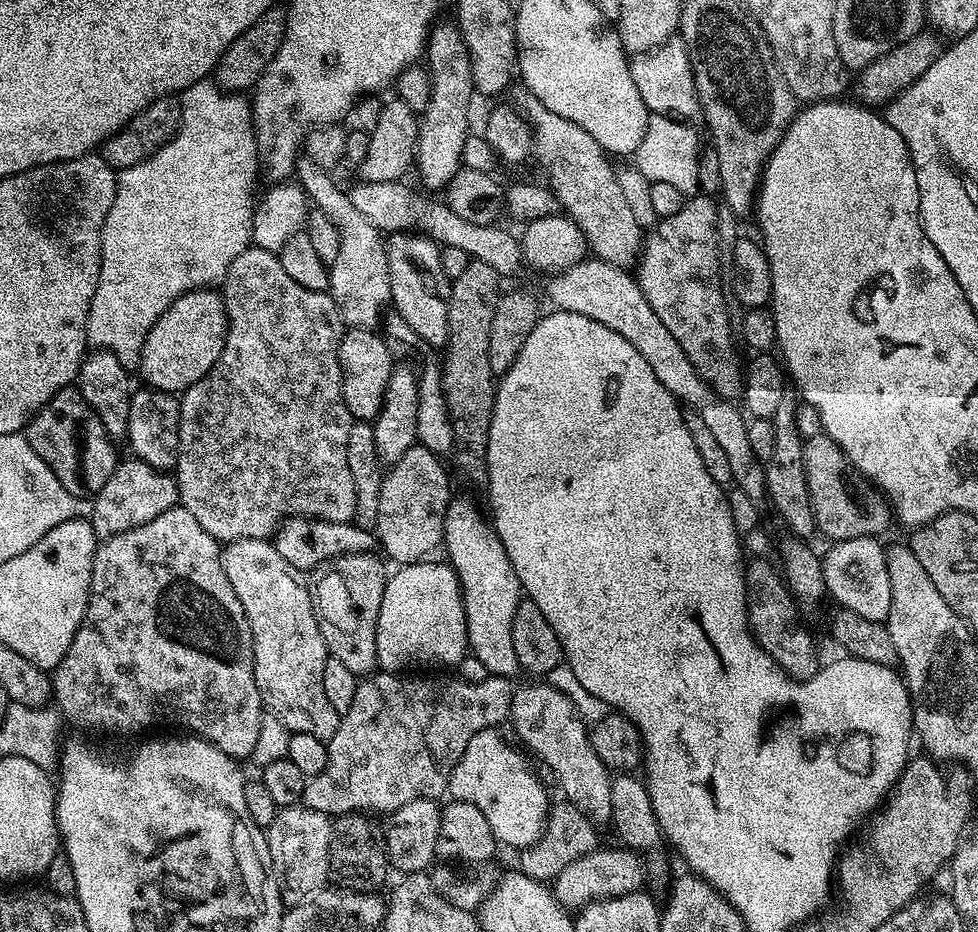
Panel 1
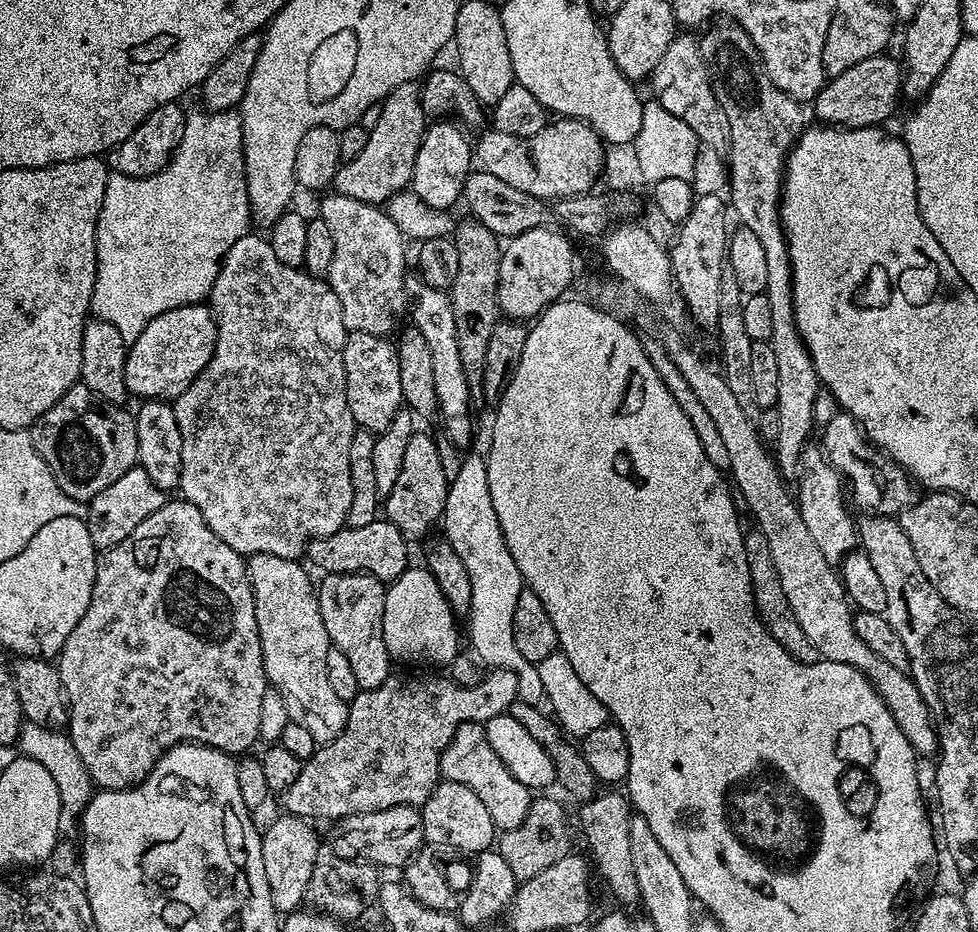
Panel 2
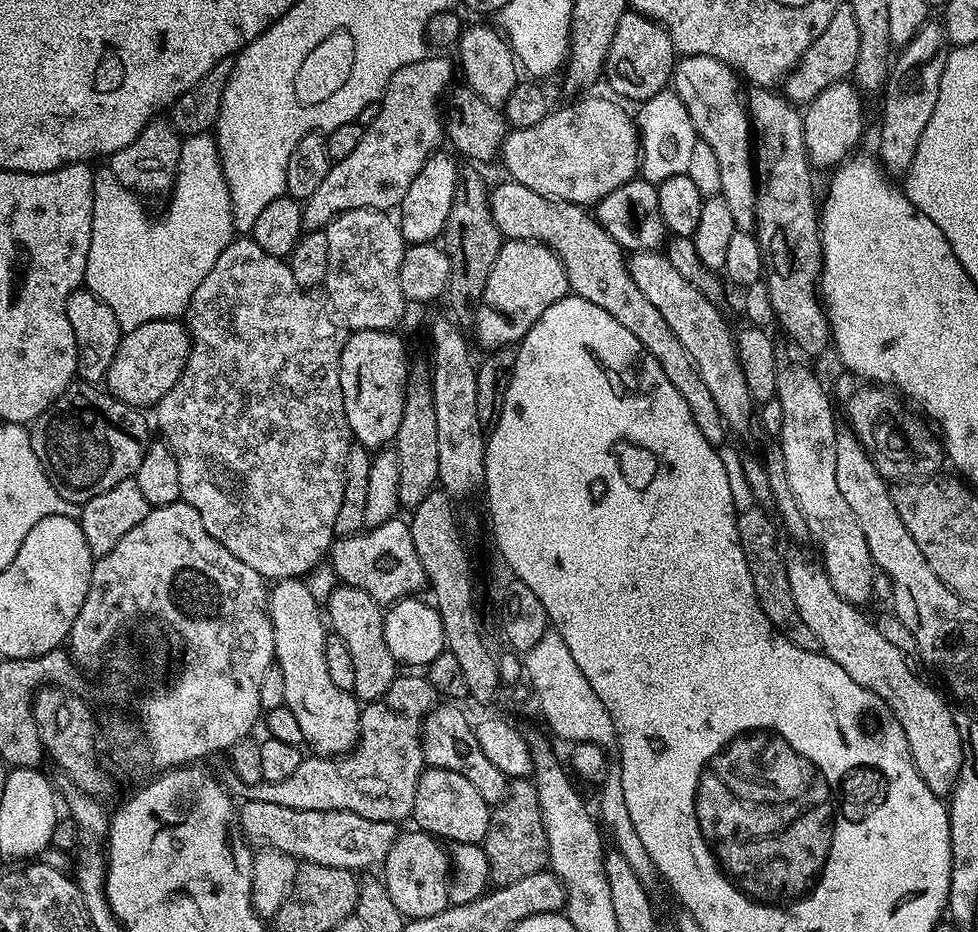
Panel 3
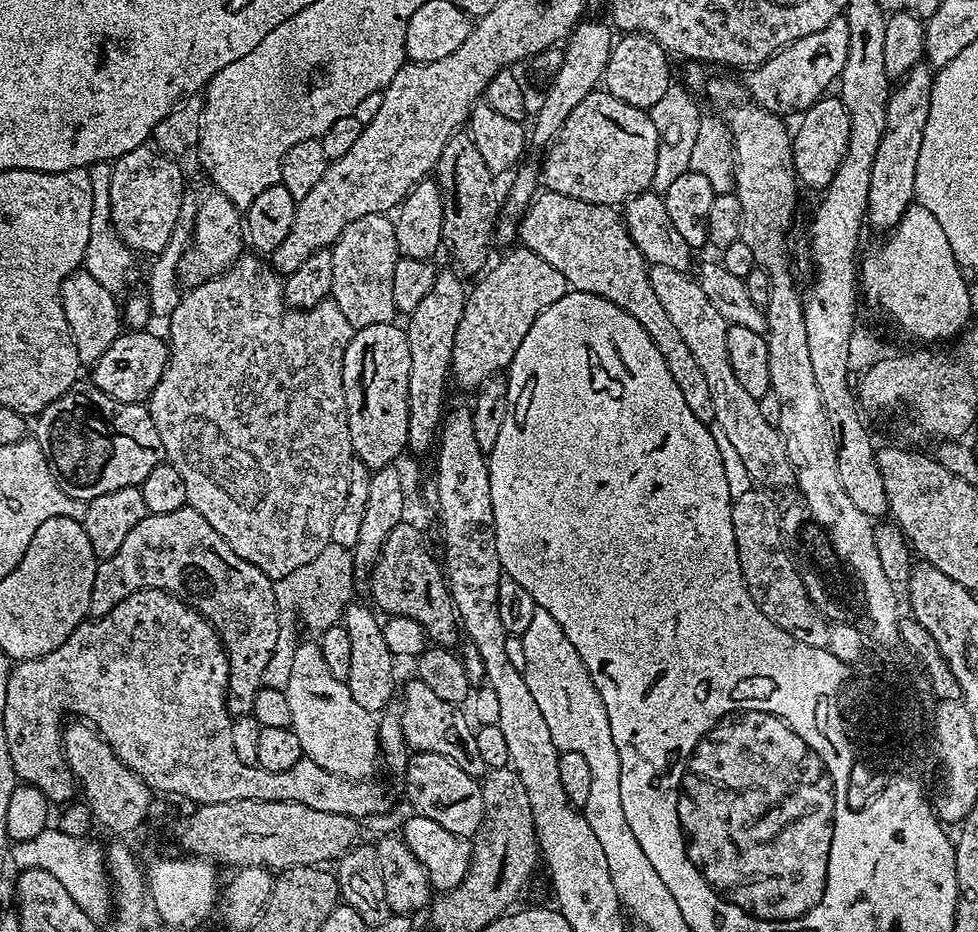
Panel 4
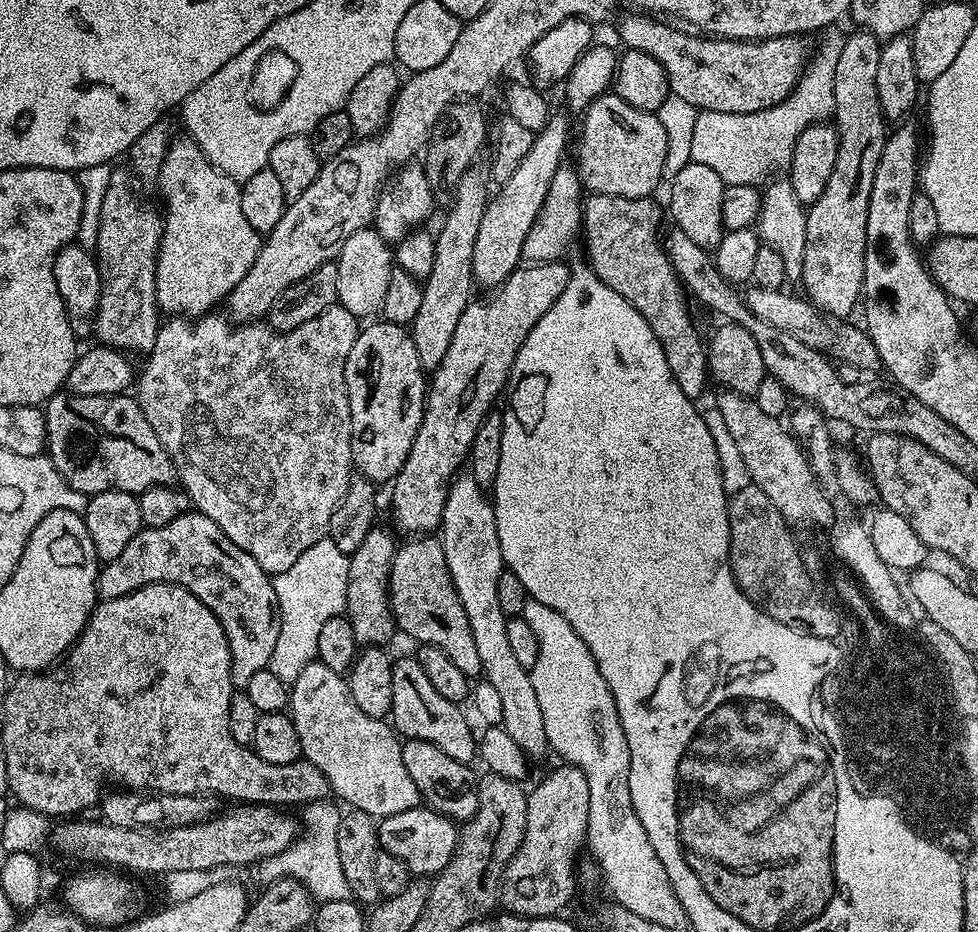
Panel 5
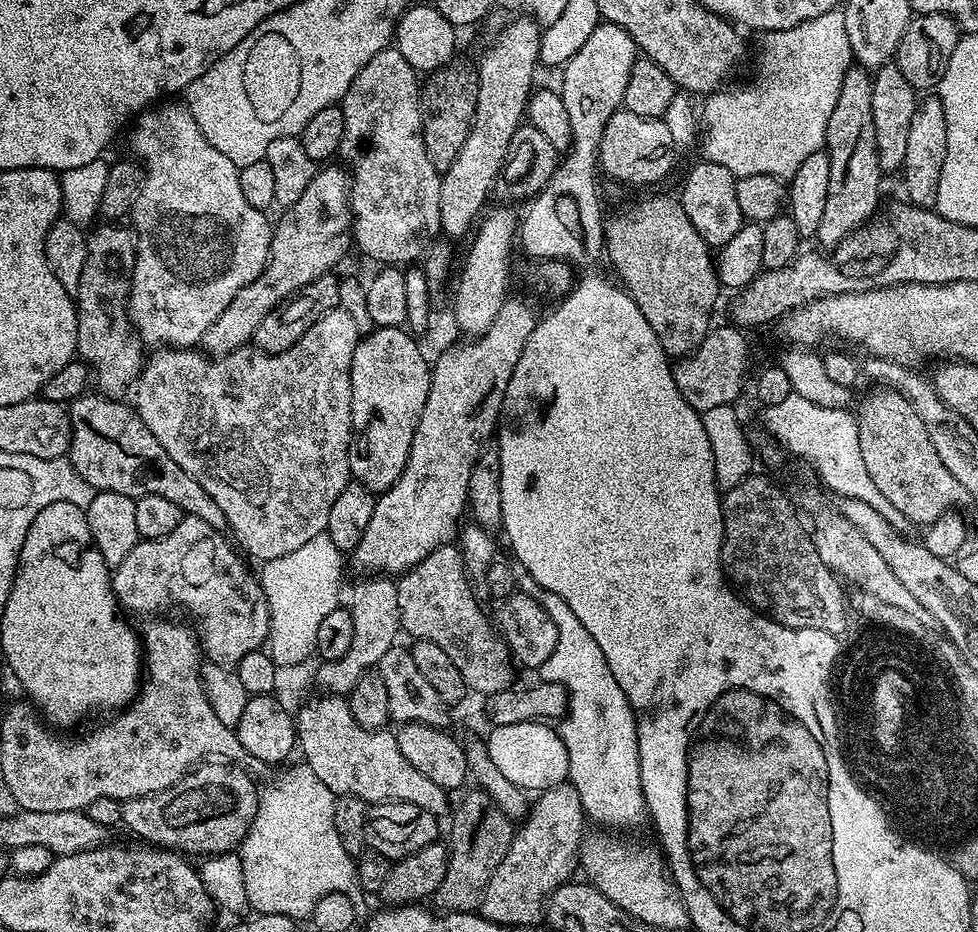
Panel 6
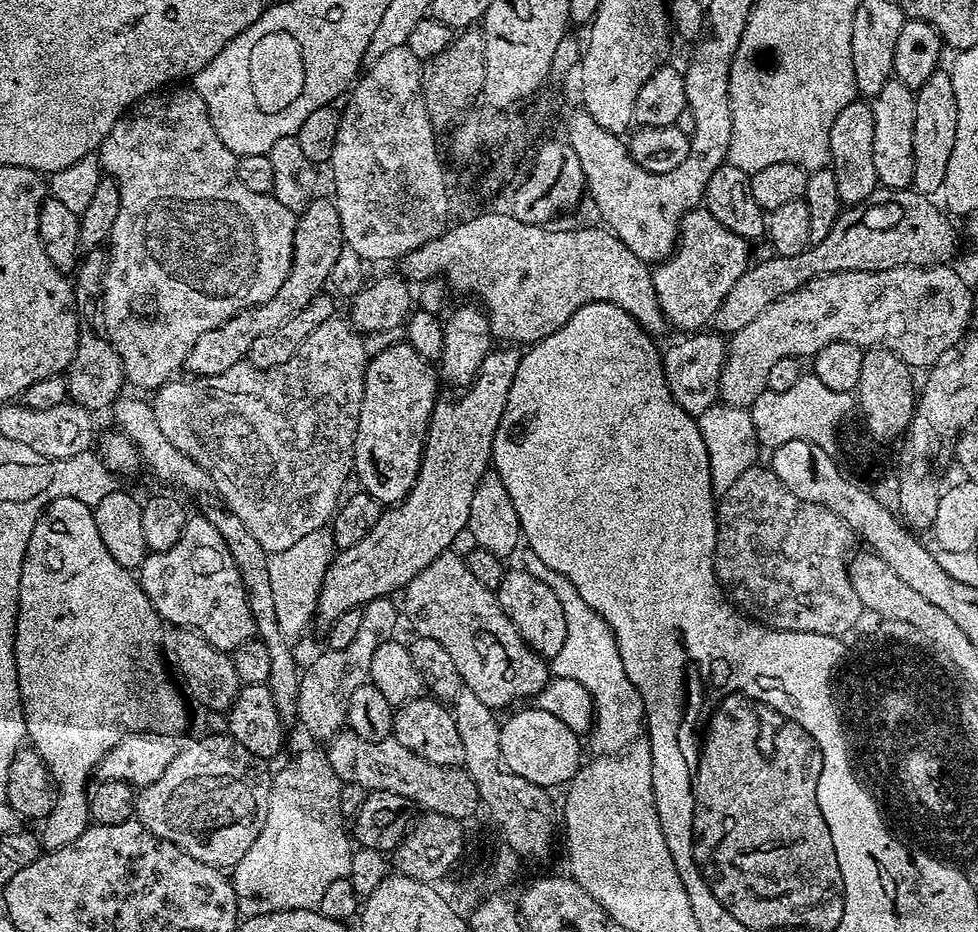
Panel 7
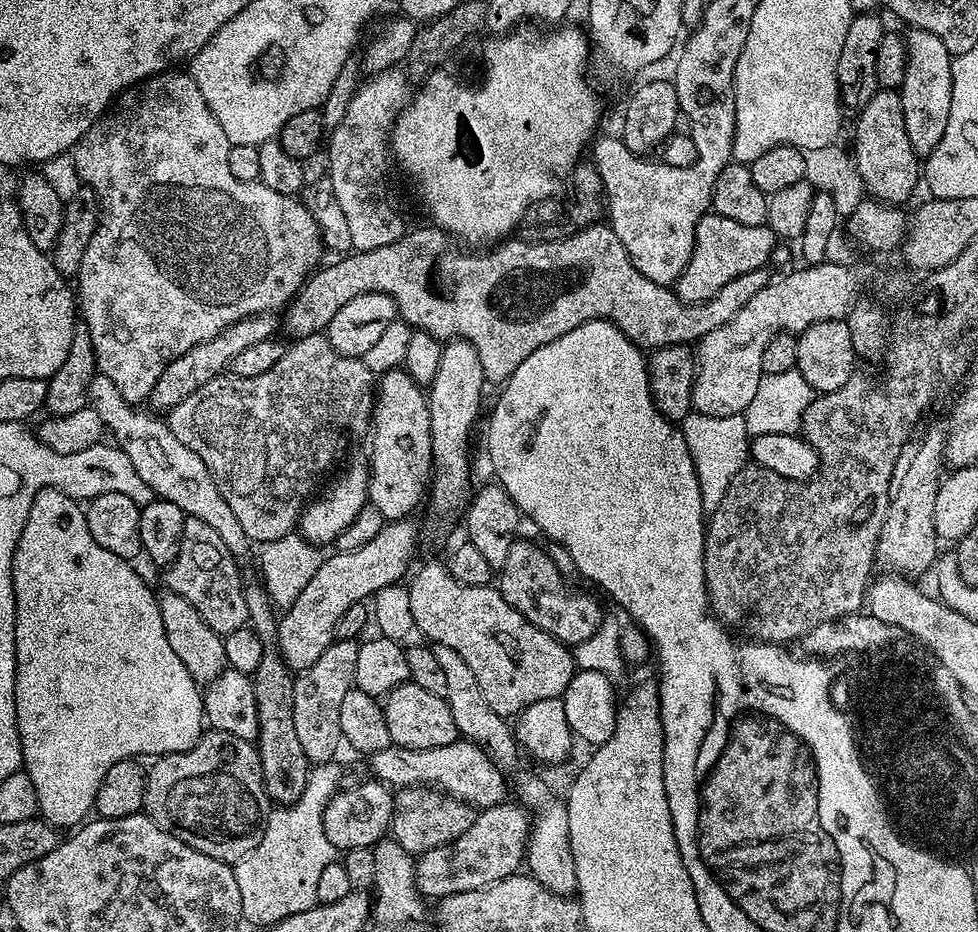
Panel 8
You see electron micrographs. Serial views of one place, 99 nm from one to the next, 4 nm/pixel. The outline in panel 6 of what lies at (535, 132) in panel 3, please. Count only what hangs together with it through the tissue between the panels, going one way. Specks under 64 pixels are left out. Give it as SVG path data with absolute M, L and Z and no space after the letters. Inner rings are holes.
M616 112L602 130L598 164L608 176L624 184L656 184L672 168L678 149L663 118L642 118L642 114Z

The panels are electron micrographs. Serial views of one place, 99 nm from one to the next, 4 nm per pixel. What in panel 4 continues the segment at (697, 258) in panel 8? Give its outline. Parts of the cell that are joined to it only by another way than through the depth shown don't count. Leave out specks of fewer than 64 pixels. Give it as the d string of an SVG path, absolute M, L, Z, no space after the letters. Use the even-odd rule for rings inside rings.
M547 190L537 191L535 198L528 203L519 217L518 240L523 247L538 254L538 258L546 258L546 262L550 262L550 266L554 266L554 270L558 270L562 278L566 278L569 289L601 296L614 302L614 306L629 312L643 326L646 334L650 334L654 346L658 346L658 354L666 358L666 367L670 369L670 375L673 376L678 390L682 390L682 399L686 402L686 406L690 406L694 418L698 418L706 425L711 425L715 421L710 390L706 386L706 374L702 374L698 362L694 362L694 354L690 354L690 349L686 347L682 334L678 334L678 329L674 327L674 322L670 322L666 309L658 302L648 277L650 265L638 250L638 246L634 246L628 227L624 224L623 215L613 205L586 202Z

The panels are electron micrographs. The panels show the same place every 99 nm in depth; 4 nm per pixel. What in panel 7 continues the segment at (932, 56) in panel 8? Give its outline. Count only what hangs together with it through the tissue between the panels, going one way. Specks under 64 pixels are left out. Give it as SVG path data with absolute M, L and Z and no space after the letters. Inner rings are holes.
M937 70L926 78L926 82L914 92L914 130L912 131L912 170L911 187L925 194L939 193L944 186L946 162L950 160L950 150L954 148L956 133L956 99L951 75Z

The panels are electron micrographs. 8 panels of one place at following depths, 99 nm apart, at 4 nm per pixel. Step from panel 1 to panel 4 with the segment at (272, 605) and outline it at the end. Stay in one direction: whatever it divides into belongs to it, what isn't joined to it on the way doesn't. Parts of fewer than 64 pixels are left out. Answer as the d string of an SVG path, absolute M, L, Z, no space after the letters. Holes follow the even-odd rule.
M319 643L296 644L286 691L291 729L298 734L298 742L302 742L307 759L318 762L322 770L336 772L348 780L366 780L377 775L376 760L378 764L381 755L377 717L362 710L362 706L354 702L347 683L326 670Z

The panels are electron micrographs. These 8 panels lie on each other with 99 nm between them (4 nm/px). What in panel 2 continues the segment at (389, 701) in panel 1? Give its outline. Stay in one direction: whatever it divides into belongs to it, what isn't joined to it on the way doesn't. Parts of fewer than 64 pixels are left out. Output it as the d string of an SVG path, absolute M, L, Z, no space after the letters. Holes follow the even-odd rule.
M493 668L472 687L460 687L447 675L396 676L389 674L382 686L365 688L348 704L348 721L338 738L321 743L310 759L303 761L294 786L279 793L283 811L309 822L342 819L399 805L422 806L436 789L440 775L440 752L460 724L479 724L502 715L517 700L518 678L514 670Z

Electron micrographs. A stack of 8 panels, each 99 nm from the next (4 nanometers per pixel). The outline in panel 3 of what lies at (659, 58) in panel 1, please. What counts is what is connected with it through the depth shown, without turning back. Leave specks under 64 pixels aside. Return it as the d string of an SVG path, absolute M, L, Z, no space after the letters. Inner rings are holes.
M681 55L679 57L679 59L677 59L677 61L676 61L676 67L673 68L673 70L672 70L672 78L671 78L670 84L671 84L671 87L679 94L680 101L683 102L684 105L686 106L686 110L690 114L690 122L694 126L694 130L696 131L697 137L699 137L699 139L704 140L706 142L706 146L710 146L710 150L714 150L714 158L718 158L718 170L720 171L719 195L723 196L724 201L726 202L726 206L730 206L730 214L731 214L731 216L734 217L734 222L736 223L737 229L739 229L739 231L741 231L741 232L752 232L754 225L755 225L755 222L756 222L756 173L754 171L754 133L750 127L750 121L748 119L748 110L747 110L745 101L742 99L742 92L741 92L741 96L740 96L740 88L738 85L736 85L736 79L738 79L737 73L735 71L733 71L733 69L731 67L729 67L729 65L724 64L721 60L716 60L712 56L685 56L685 55Z

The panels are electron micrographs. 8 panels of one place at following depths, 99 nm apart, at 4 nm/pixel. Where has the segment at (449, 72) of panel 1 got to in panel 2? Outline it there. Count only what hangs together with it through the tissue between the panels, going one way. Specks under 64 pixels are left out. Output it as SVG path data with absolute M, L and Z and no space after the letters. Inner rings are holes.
M444 122L427 125L426 135L418 150L418 158L414 158L410 190L428 208L448 210L455 200L457 203L461 199L464 180L474 164L474 148L470 142L468 144L463 136L465 133L455 123L440 123Z

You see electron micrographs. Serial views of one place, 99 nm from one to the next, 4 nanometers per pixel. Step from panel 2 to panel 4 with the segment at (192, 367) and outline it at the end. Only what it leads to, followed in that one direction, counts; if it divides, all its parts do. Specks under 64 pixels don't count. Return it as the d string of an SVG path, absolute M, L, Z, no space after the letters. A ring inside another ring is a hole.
M124 330L119 338L98 358L98 362L91 365L91 387L102 394L114 398L118 402L127 404L144 404L152 395L154 386L162 378L168 365L168 345L152 333L152 330Z

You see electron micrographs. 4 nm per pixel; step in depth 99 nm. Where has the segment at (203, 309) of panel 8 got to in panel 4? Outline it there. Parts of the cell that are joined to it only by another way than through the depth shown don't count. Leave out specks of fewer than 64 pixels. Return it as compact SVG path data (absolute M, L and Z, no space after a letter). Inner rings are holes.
M209 191L209 196L196 208L196 225L192 228L192 245L185 250L174 264L174 272L185 289L196 288L220 275L242 255L246 240L242 235L241 209L230 202L222 193Z

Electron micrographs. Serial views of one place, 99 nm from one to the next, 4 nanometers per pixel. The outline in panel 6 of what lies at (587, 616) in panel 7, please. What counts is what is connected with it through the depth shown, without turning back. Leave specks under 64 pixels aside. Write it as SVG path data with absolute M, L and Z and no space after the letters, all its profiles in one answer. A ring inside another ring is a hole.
M537 591L535 598L544 607L550 622L554 622L554 630L558 630L558 646L554 646L554 654L546 658L538 676L543 683L560 684L568 691L568 715L558 724L569 755L567 783L578 790L585 817L591 821L597 820L612 828L636 828L646 820L636 713L626 694L622 694L622 686L618 686L614 674L610 674L602 646L598 646L590 630L574 618L574 610L553 592Z

